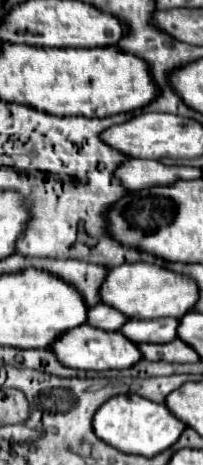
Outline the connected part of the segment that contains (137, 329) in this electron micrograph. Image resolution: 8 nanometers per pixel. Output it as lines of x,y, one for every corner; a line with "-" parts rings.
152,319
152,321
126,321
120,333
134,343
166,343
176,339
178,319

